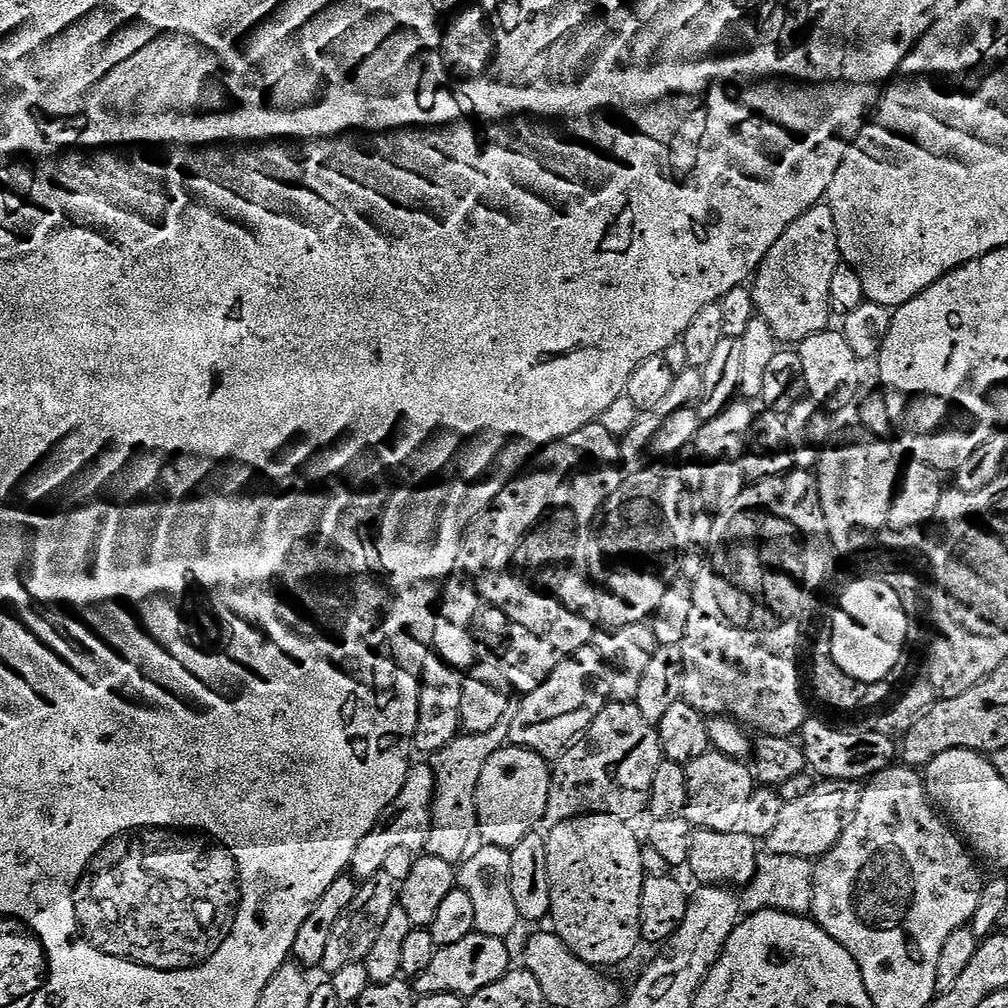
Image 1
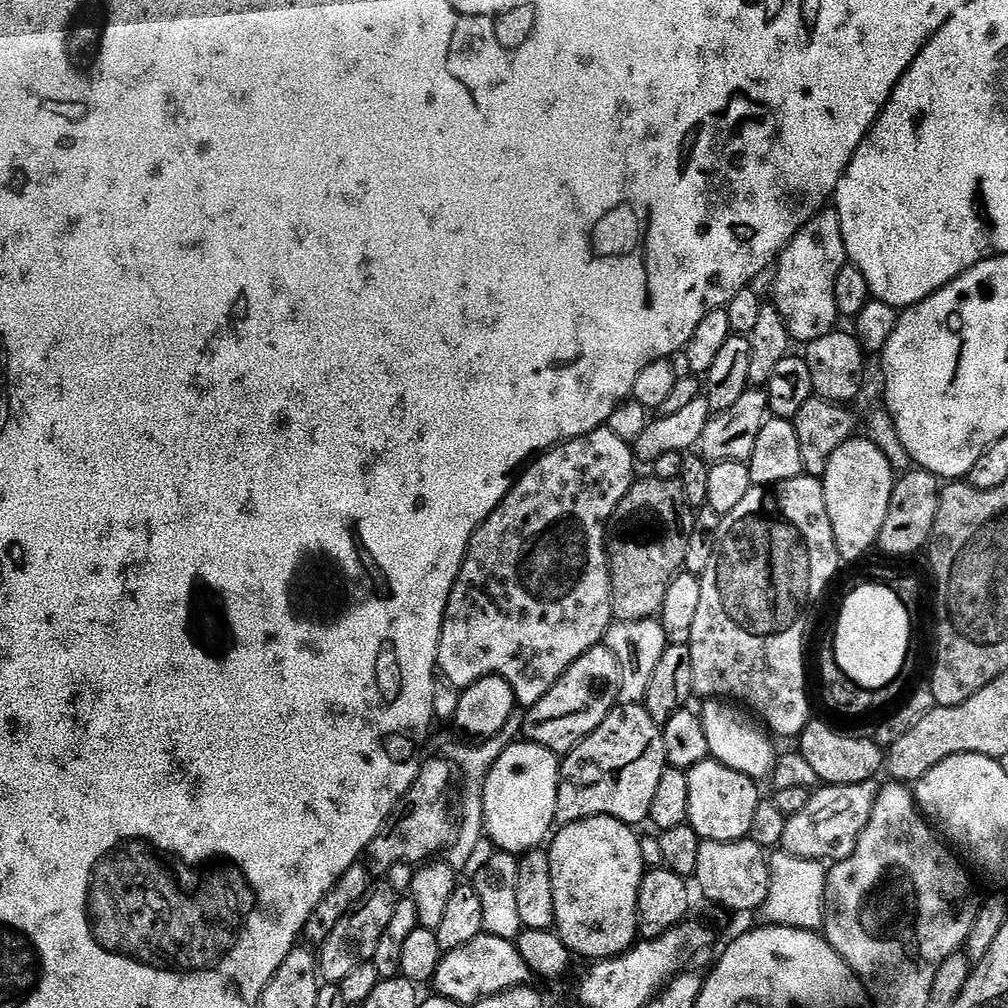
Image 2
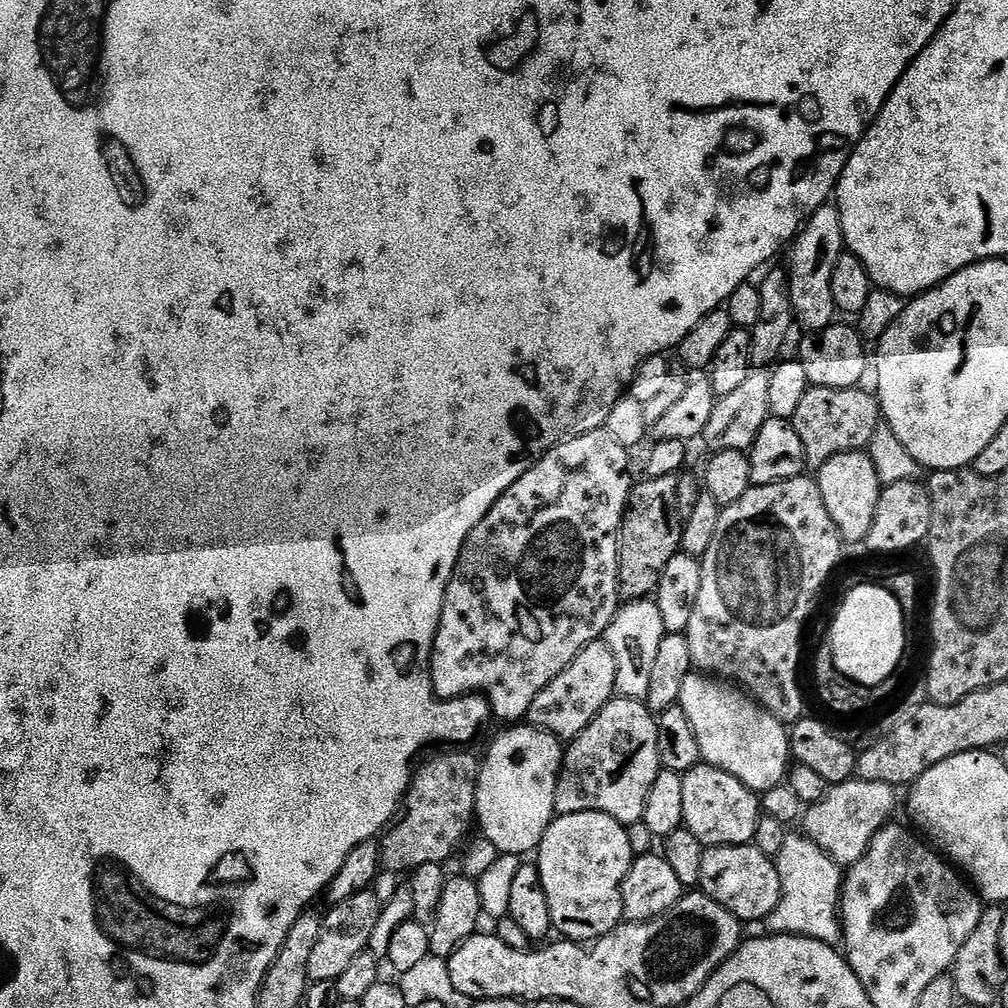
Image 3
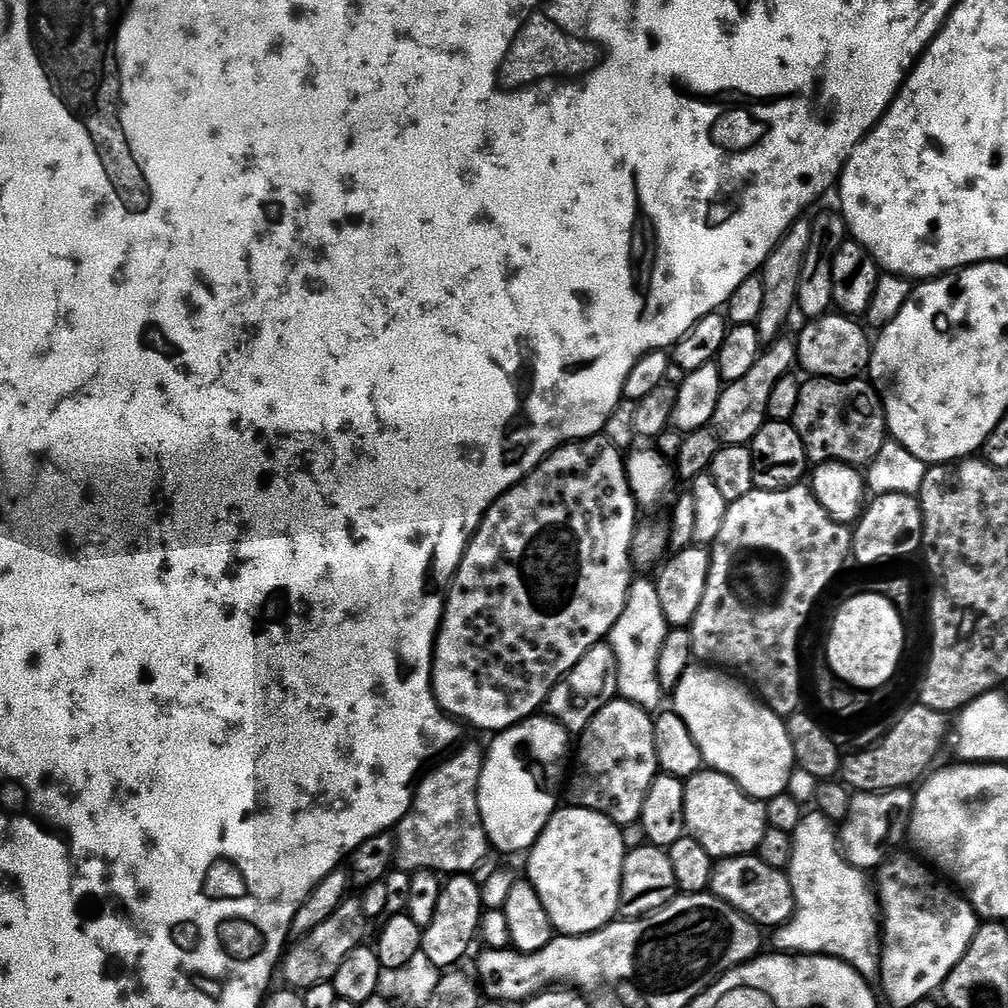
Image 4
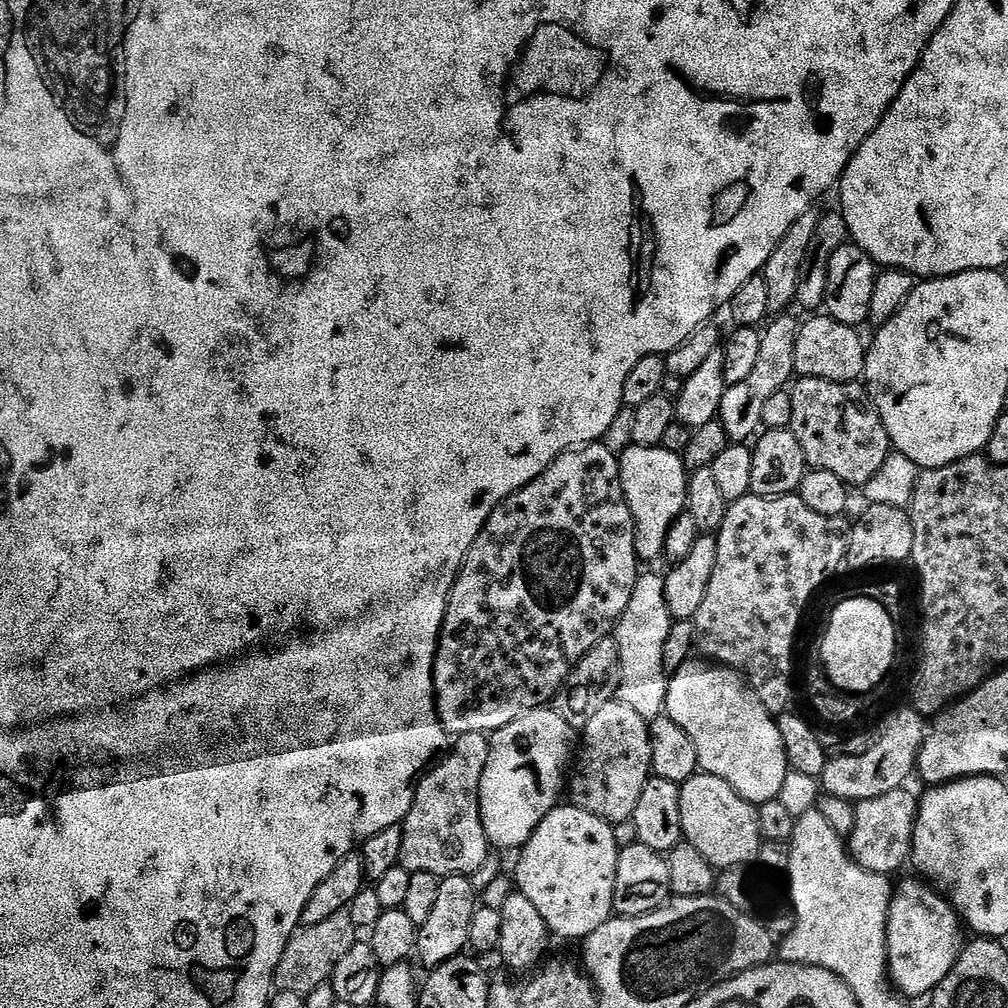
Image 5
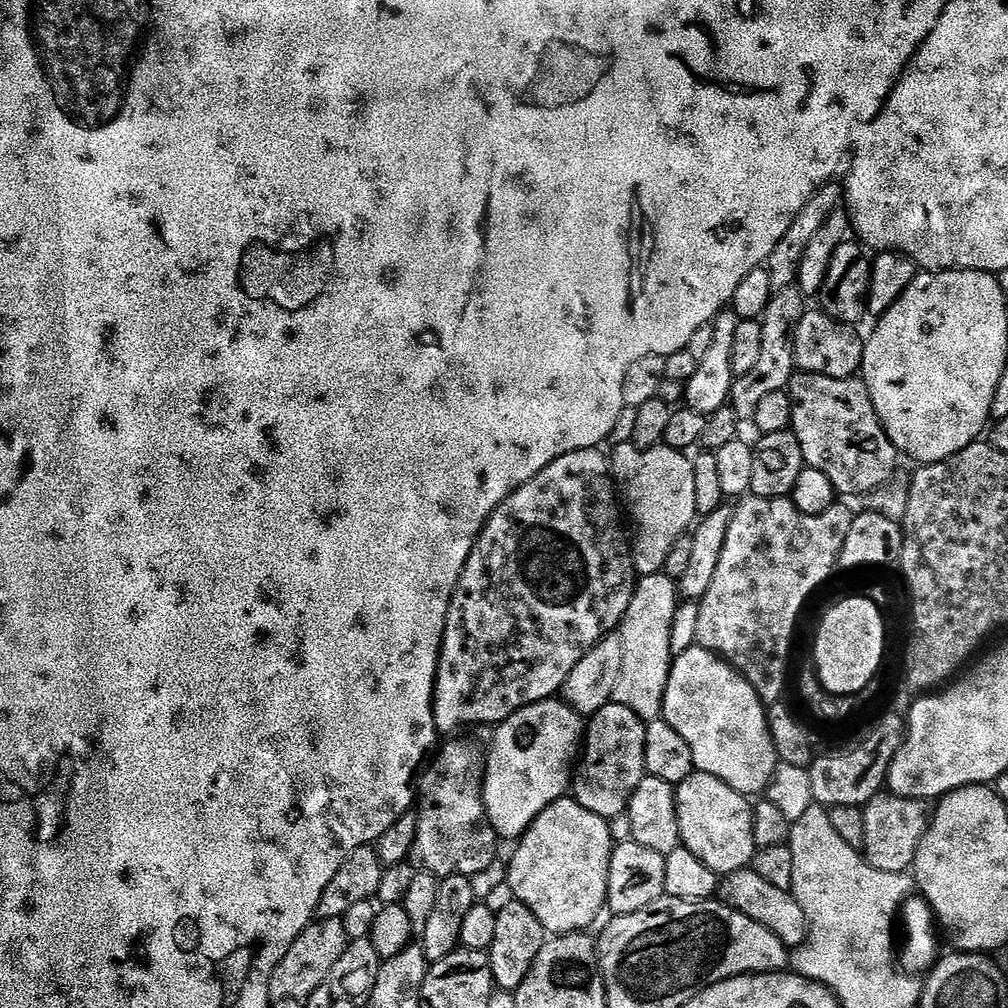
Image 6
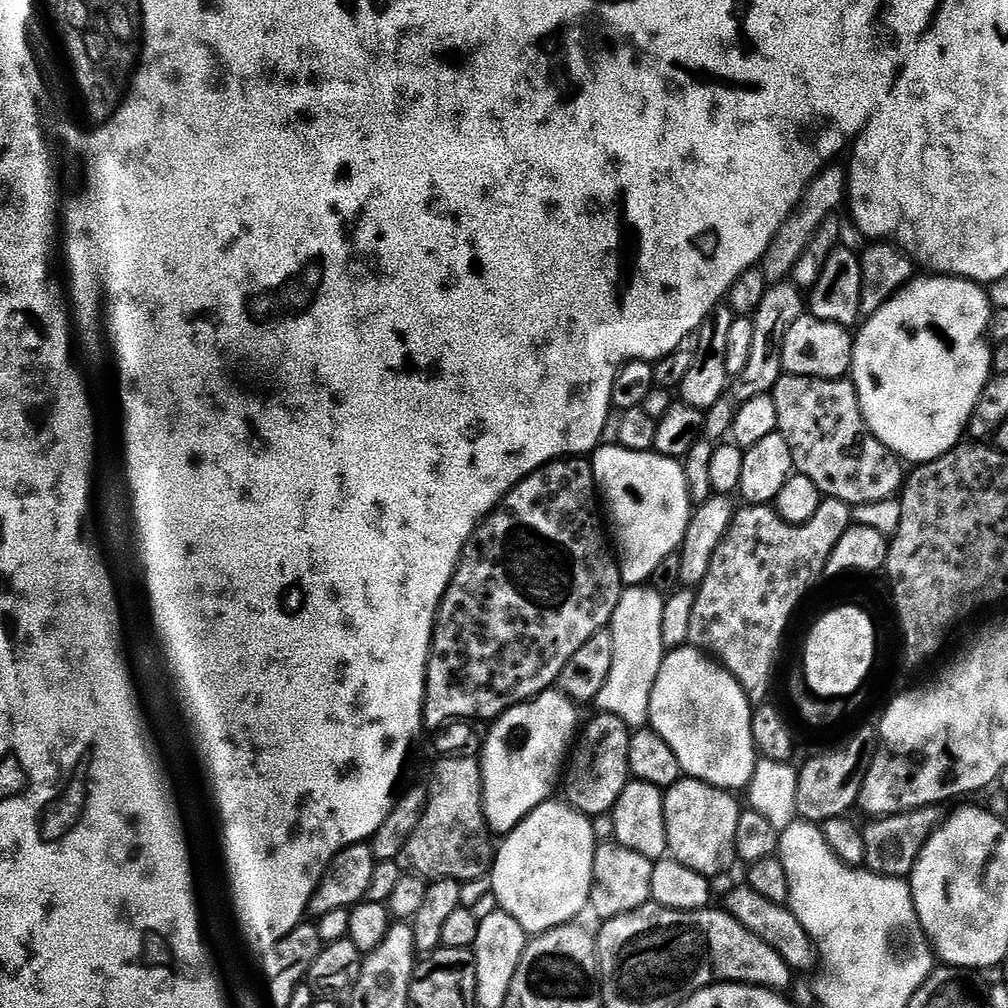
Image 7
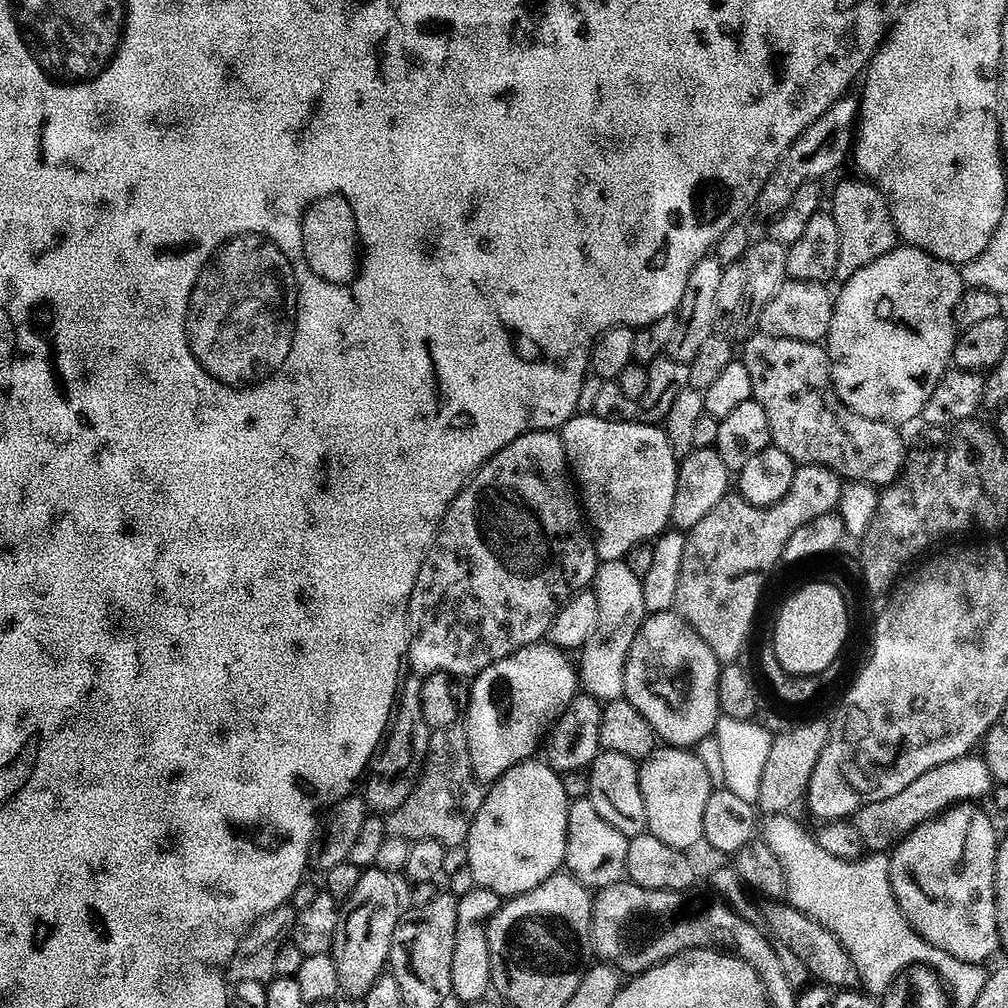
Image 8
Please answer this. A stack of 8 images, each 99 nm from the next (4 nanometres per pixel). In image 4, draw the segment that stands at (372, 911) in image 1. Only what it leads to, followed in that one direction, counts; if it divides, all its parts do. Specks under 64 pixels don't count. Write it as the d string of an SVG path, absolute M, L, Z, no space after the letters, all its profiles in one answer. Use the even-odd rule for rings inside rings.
M345 899L321 922L317 928L307 933L305 940L300 940L296 945L293 943L287 949L282 960L282 972L284 968L285 985L296 990L307 990L315 984L327 984L338 974L338 966L346 959L350 950L361 947L365 943L364 935L368 932L370 921L364 913L364 905L359 899Z

